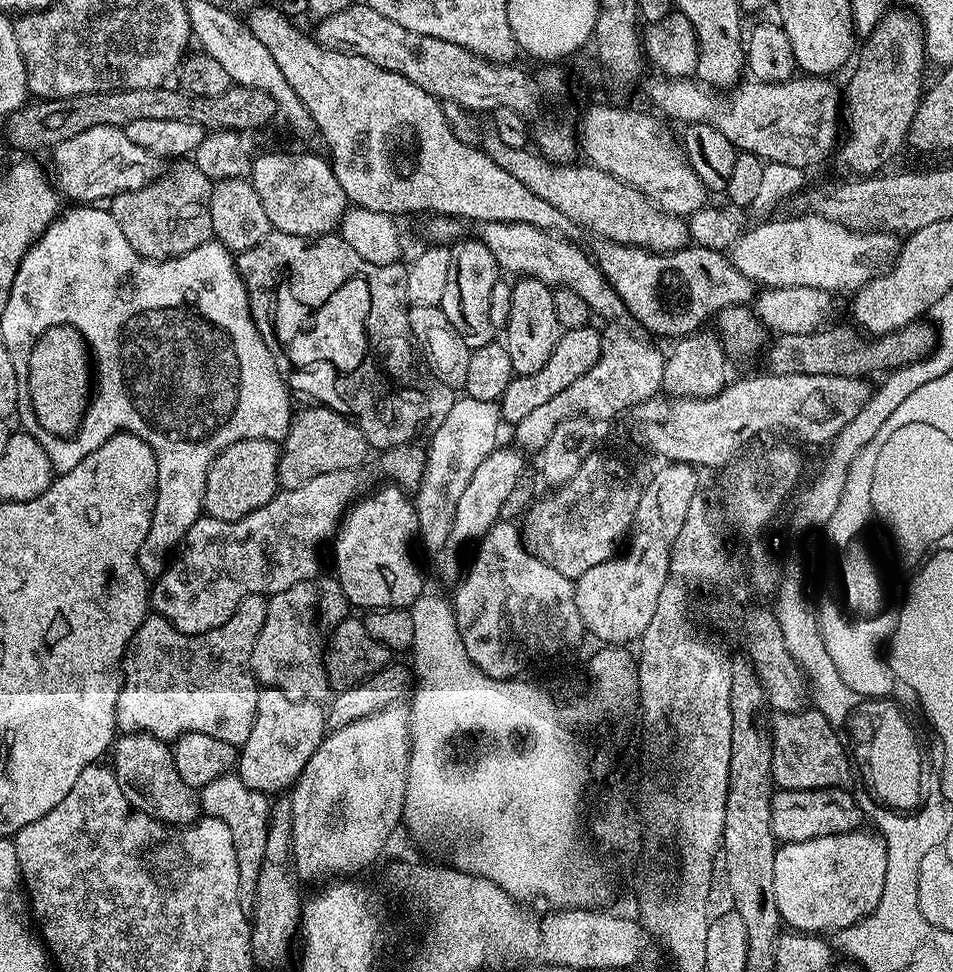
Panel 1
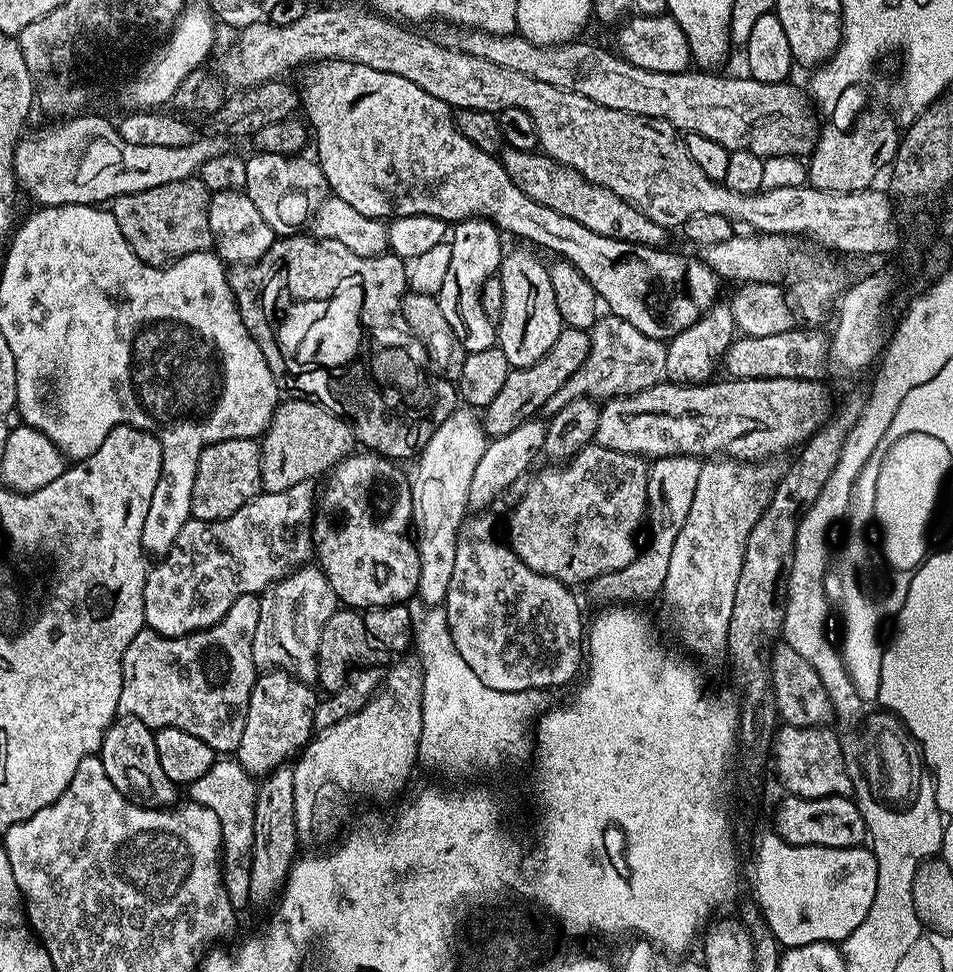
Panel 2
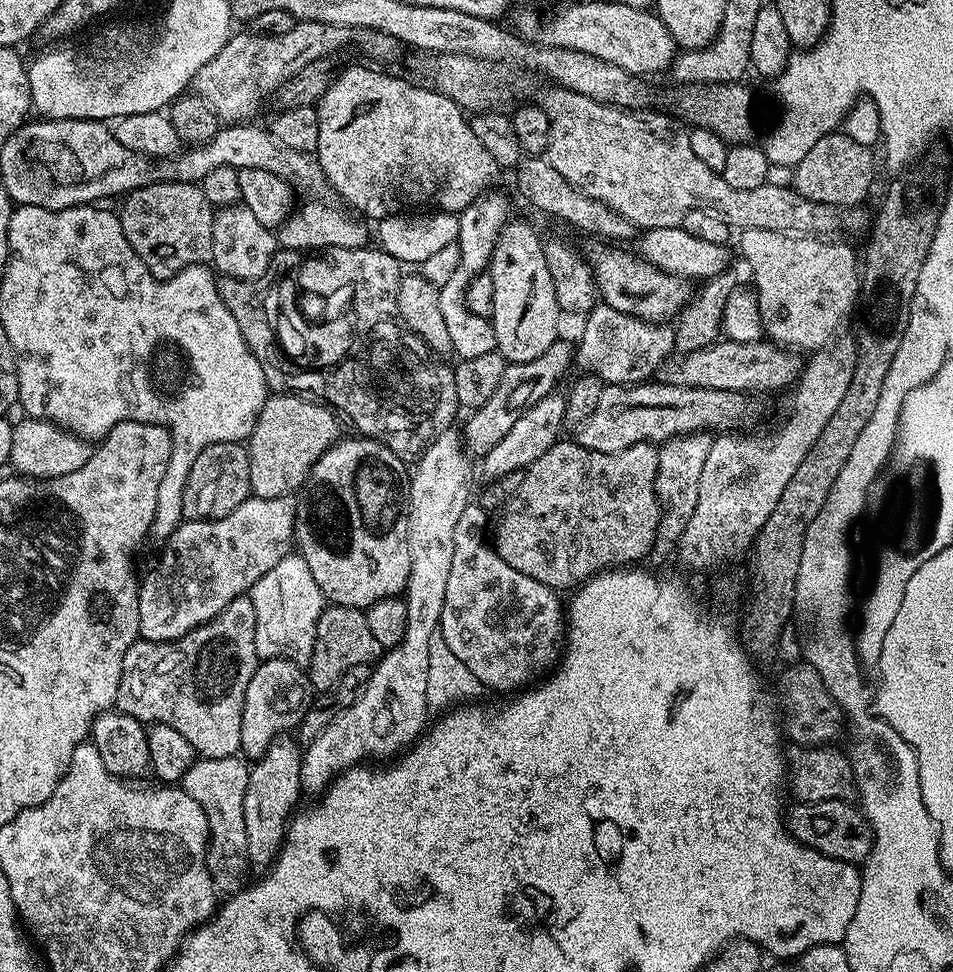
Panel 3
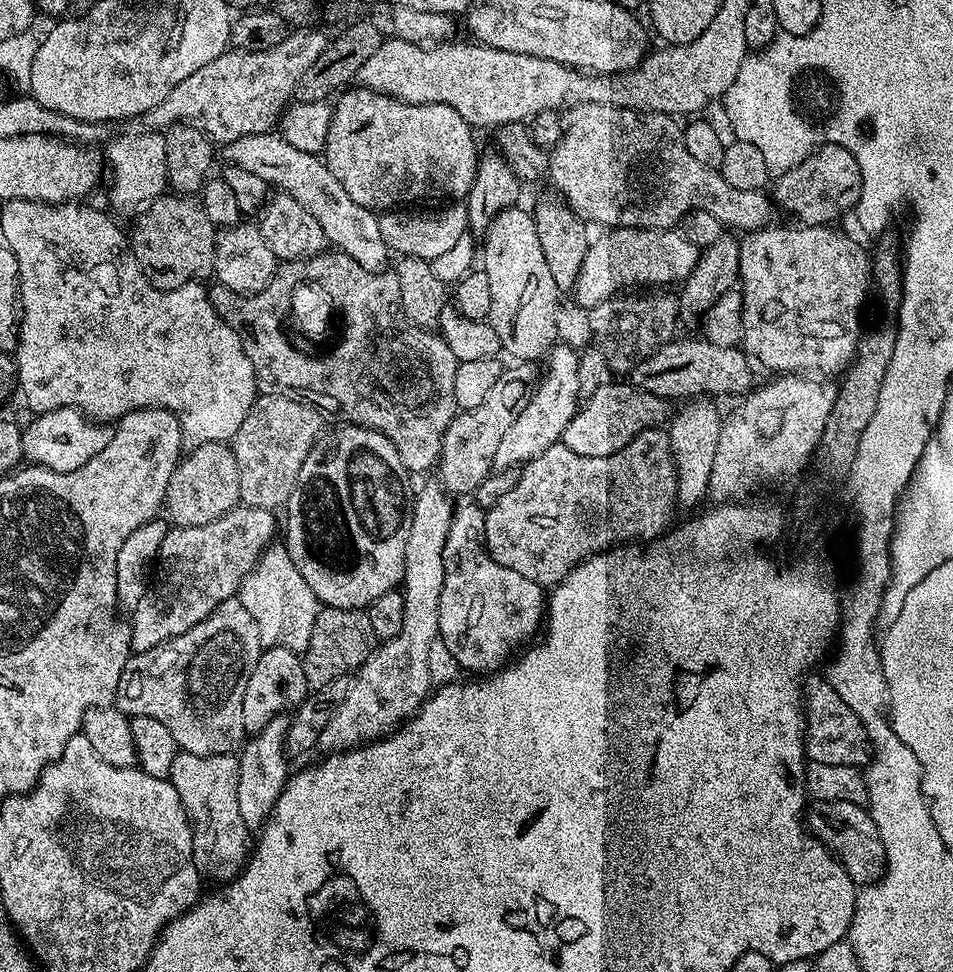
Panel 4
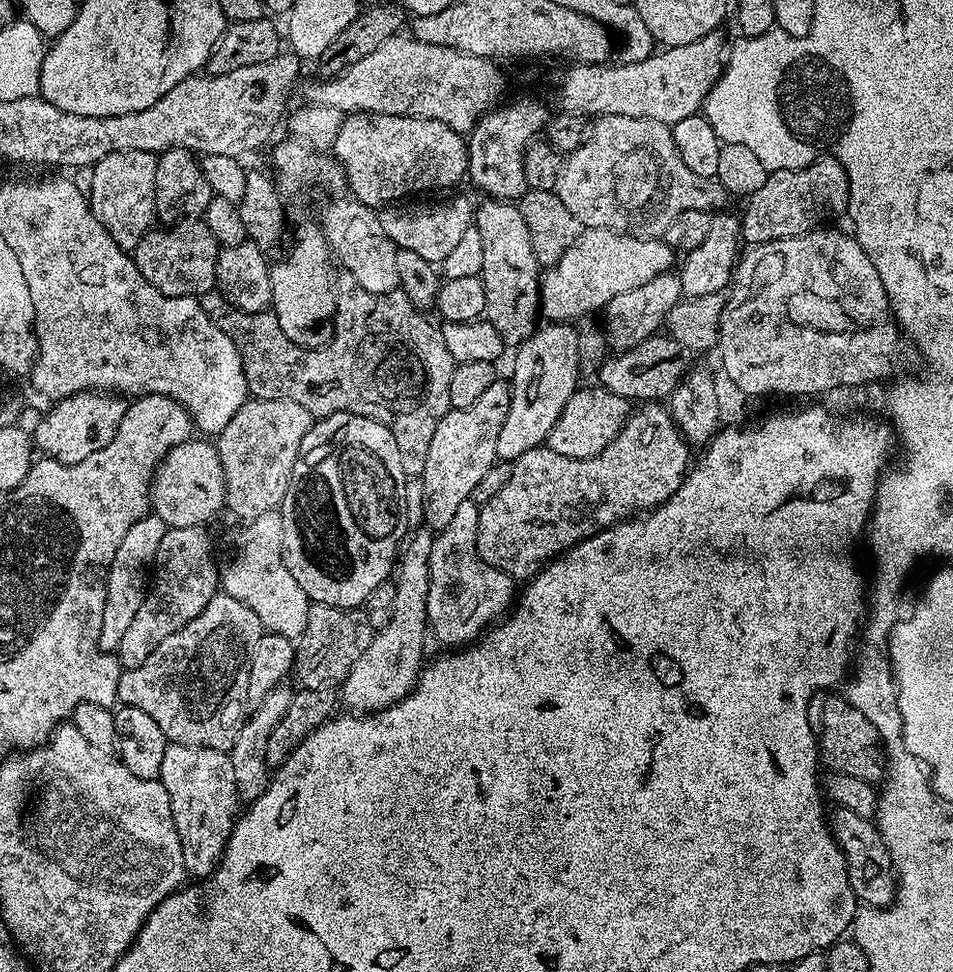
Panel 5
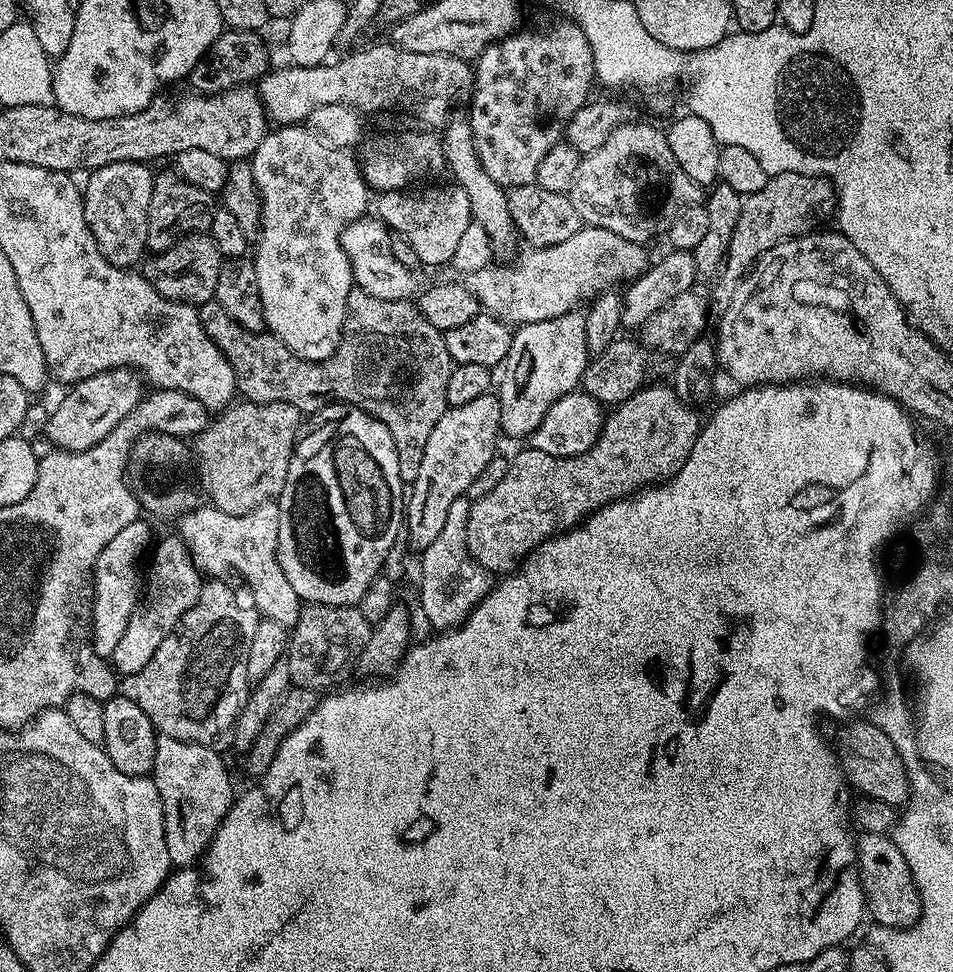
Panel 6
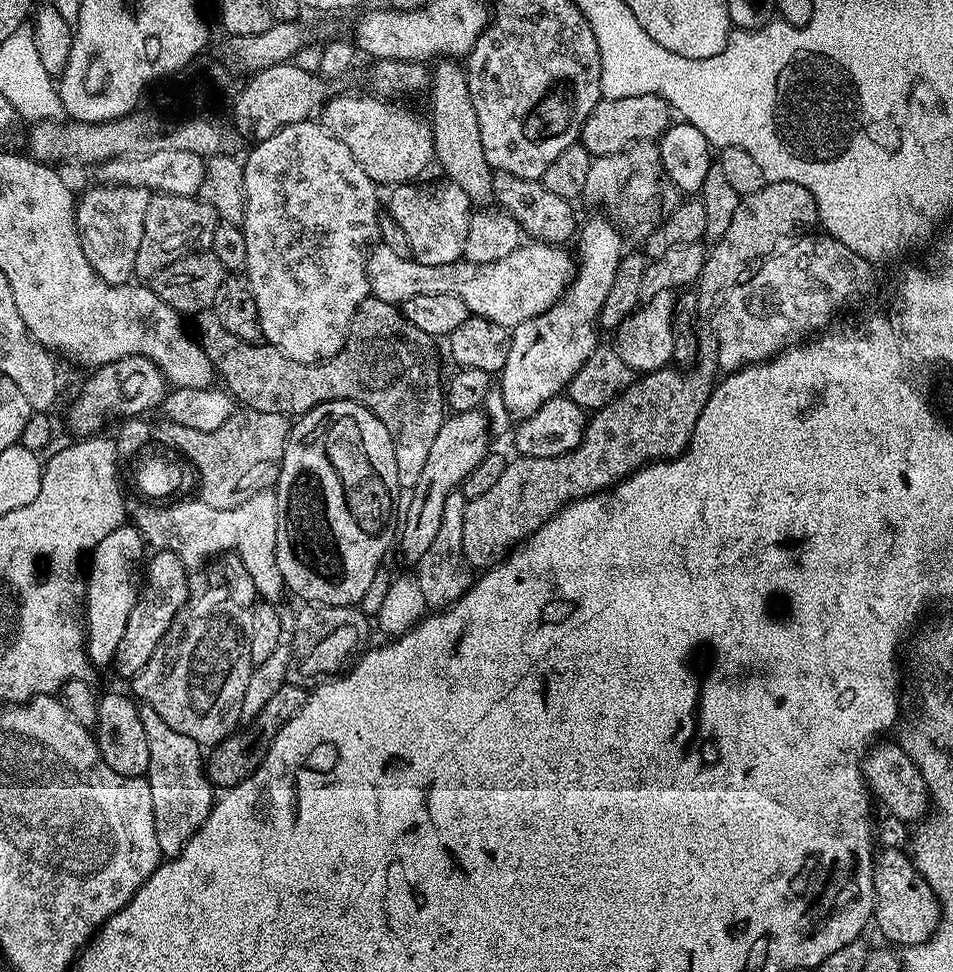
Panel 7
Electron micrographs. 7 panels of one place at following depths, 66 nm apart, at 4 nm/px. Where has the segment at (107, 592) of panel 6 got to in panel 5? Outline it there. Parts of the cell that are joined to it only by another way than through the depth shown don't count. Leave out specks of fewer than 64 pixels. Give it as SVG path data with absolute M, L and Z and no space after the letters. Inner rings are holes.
M153 512L143 516L138 522L130 526L122 543L115 550L114 558L107 572L106 604L103 607L102 630L99 631L99 644L104 652L117 651L120 640L136 615L136 611L143 602L144 593L148 588L147 570L152 564L158 545L167 528L162 518Z

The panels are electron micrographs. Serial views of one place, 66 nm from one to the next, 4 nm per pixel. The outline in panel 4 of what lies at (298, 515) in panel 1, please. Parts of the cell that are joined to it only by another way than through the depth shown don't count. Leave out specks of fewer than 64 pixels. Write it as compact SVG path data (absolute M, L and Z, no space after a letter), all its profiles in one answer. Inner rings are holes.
M239 504L222 518L203 526L171 527L159 548L149 588L130 614L131 651L145 652L170 637L185 633L204 621L222 601L231 599L239 591L246 574L260 560L264 549L273 541L273 534L276 528L278 530L278 520L274 516L271 509Z

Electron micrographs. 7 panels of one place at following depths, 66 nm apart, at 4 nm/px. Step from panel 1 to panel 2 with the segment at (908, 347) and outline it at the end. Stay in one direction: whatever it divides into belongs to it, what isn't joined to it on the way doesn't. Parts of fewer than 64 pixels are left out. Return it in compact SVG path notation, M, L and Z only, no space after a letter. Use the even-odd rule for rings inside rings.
M799 328L793 329L791 332L783 332L782 334L766 334L765 336L746 336L741 335L739 338L733 340L731 346L728 347L724 354L722 361L722 368L725 368L727 375L733 380L753 380L754 378L798 378L799 380L820 380L823 377L823 372L829 367L828 362L828 345L830 343L829 337L820 333L820 330L804 330L802 332Z

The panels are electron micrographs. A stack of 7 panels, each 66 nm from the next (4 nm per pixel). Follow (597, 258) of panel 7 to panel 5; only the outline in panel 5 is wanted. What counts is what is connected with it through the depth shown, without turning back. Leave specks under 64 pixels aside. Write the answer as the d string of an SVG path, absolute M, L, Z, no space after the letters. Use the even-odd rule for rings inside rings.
M548 322L537 327L532 336L515 349L516 361L510 375L512 401L506 422L502 422L502 431L498 433L498 457L501 461L516 460L526 454L526 450L541 447L547 441L554 422L558 422L566 402L570 402L576 393L581 379L576 333L577 329L571 323Z

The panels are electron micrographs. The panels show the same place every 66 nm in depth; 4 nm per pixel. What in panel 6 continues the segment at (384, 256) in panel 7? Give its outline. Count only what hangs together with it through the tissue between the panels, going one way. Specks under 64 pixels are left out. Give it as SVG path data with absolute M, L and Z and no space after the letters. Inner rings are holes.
M361 218L345 223L344 233L340 235L340 241L346 250L346 258L350 258L352 279L355 287L374 298L382 298L383 300L412 300L418 292L416 276L412 273L413 269L409 265L403 264L398 258L394 258L394 250L392 249L393 233L378 218L368 219ZM582 226L574 238L566 238L558 246L525 251L525 256L517 255L506 268L489 266L469 272L466 283L485 313L498 316L512 326L533 324L575 312L600 293L620 286L616 284L635 280L650 267L648 250L643 244L618 238L610 230Z

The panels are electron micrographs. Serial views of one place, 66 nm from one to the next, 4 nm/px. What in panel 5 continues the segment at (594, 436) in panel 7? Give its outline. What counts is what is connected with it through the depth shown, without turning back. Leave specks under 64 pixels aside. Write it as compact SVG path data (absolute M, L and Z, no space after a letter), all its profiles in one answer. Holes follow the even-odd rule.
M644 402L629 415L620 433L597 456L585 460L567 460L546 446L526 450L512 461L513 470L506 486L488 502L480 505L478 514L478 554L482 562L502 570L513 581L527 582L541 567L563 556L601 528L621 524L623 520L647 514L665 504L682 486L690 471L690 445L674 422L672 413L660 402Z

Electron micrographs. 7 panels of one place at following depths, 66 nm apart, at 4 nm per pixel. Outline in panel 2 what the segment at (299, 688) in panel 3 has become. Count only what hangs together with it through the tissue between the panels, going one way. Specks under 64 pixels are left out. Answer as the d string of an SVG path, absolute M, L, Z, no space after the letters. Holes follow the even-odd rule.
M264 670L257 675L256 685L250 690L242 739L234 753L234 759L253 778L263 778L274 769L285 767L293 757L304 751L314 735L312 719L318 703L315 691L315 687L283 670Z

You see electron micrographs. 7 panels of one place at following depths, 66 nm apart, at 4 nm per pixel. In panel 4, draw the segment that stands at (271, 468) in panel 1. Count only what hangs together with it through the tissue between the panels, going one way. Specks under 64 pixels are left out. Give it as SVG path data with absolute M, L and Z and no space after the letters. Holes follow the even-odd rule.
M215 440L191 449L176 465L174 474L170 474L168 489L164 491L163 511L175 527L203 526L222 518L240 503L235 454L227 443Z

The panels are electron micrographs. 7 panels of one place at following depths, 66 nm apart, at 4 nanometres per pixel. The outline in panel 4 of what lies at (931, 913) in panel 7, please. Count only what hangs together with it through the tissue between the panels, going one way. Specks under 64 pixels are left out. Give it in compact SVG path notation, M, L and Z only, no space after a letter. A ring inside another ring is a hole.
M815 801L807 809L806 827L850 874L857 886L876 884L884 875L884 847L867 807L854 802Z

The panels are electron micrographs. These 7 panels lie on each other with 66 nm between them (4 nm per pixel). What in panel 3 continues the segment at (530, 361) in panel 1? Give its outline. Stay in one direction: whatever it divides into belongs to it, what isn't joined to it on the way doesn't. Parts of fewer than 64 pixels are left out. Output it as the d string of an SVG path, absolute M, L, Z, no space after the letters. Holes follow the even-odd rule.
M509 219L505 224L496 245L492 261L487 269L490 278L494 278L494 310L491 314L492 329L496 339L496 351L504 355L509 364L530 362L538 358L538 354L546 354L550 346L557 340L562 313L554 298L554 282L550 278L550 270L546 266L544 240L524 220Z

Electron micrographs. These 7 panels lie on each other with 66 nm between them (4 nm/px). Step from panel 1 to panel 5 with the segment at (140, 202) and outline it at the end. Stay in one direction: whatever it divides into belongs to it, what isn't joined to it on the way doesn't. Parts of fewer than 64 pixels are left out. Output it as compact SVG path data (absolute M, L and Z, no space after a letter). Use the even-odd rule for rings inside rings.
M189 218L178 220L171 226L160 226L155 230L149 230L140 239L134 250L134 259L142 278L150 282L164 296L195 296L213 291L216 288L216 267L218 266L218 254L221 245L216 243L214 234L210 234L210 226L204 224L203 219Z

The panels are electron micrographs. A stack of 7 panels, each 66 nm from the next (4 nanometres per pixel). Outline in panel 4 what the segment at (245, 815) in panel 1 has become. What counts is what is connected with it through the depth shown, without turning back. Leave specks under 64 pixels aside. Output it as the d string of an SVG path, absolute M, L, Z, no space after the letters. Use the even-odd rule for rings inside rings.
M180 752L174 760L170 779L174 790L178 790L178 798L182 798L182 806L192 822L194 866L205 881L227 882L233 880L238 873L244 871L244 865L250 855L250 829L242 822L242 814L238 810L237 757L232 754L227 756L199 756L189 752Z

